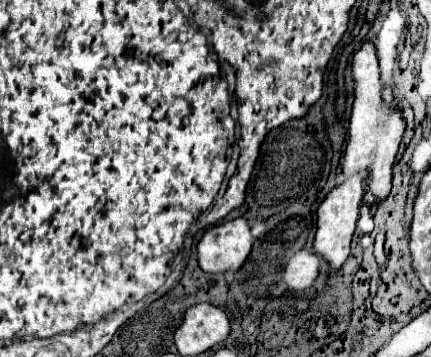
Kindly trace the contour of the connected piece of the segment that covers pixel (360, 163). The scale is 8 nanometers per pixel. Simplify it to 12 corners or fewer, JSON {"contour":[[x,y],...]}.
{"contour":[[371,39],[353,55],[341,173],[313,251],[337,273],[367,193],[391,193],[405,133]]}

